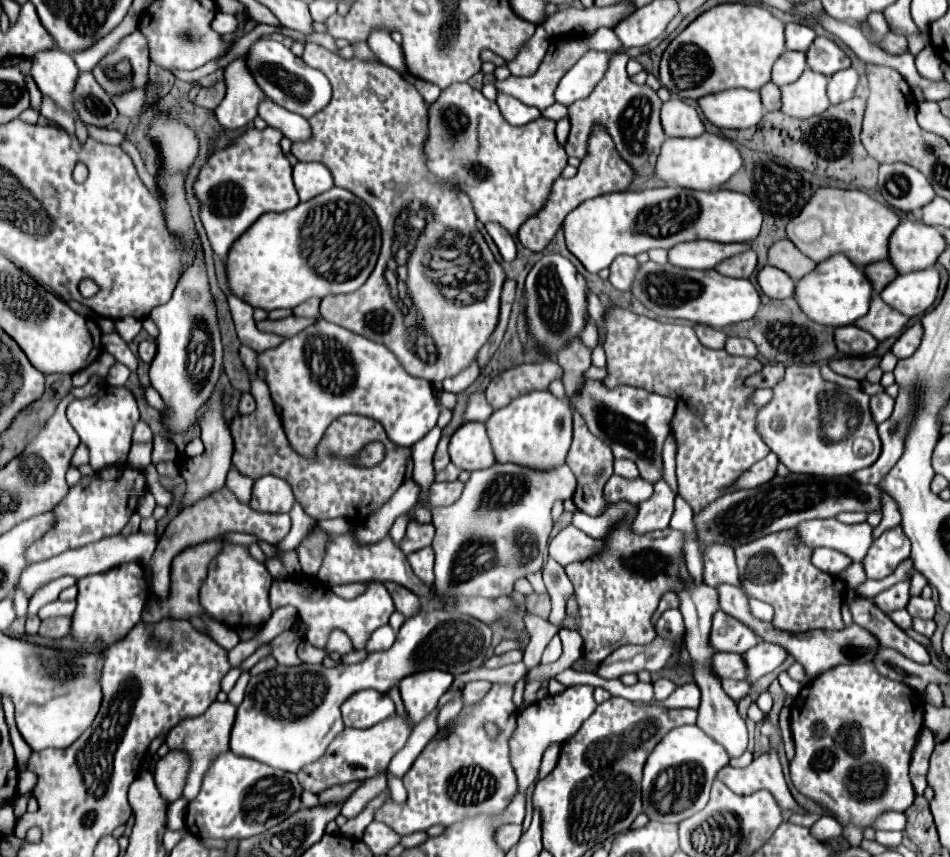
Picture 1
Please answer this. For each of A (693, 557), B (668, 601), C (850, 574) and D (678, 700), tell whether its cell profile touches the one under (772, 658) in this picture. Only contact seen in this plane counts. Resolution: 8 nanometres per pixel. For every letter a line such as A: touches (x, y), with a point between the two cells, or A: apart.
A: apart
B: apart
C: apart
D: apart

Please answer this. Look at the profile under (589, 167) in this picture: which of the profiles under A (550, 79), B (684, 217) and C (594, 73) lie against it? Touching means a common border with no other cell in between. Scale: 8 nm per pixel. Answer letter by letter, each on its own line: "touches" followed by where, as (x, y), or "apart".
A: apart
B: touches (592, 197)
C: apart

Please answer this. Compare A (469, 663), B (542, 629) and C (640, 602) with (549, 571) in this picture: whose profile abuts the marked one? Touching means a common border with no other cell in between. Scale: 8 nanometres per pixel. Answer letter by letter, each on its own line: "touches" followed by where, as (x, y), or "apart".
A: apart
B: touches (553, 624)
C: touches (569, 579)

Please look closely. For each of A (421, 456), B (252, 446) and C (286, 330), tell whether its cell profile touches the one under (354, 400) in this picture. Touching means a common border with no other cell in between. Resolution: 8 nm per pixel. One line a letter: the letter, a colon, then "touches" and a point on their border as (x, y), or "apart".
A: touches (424, 435)
B: touches (327, 428)
C: touches (302, 329)

